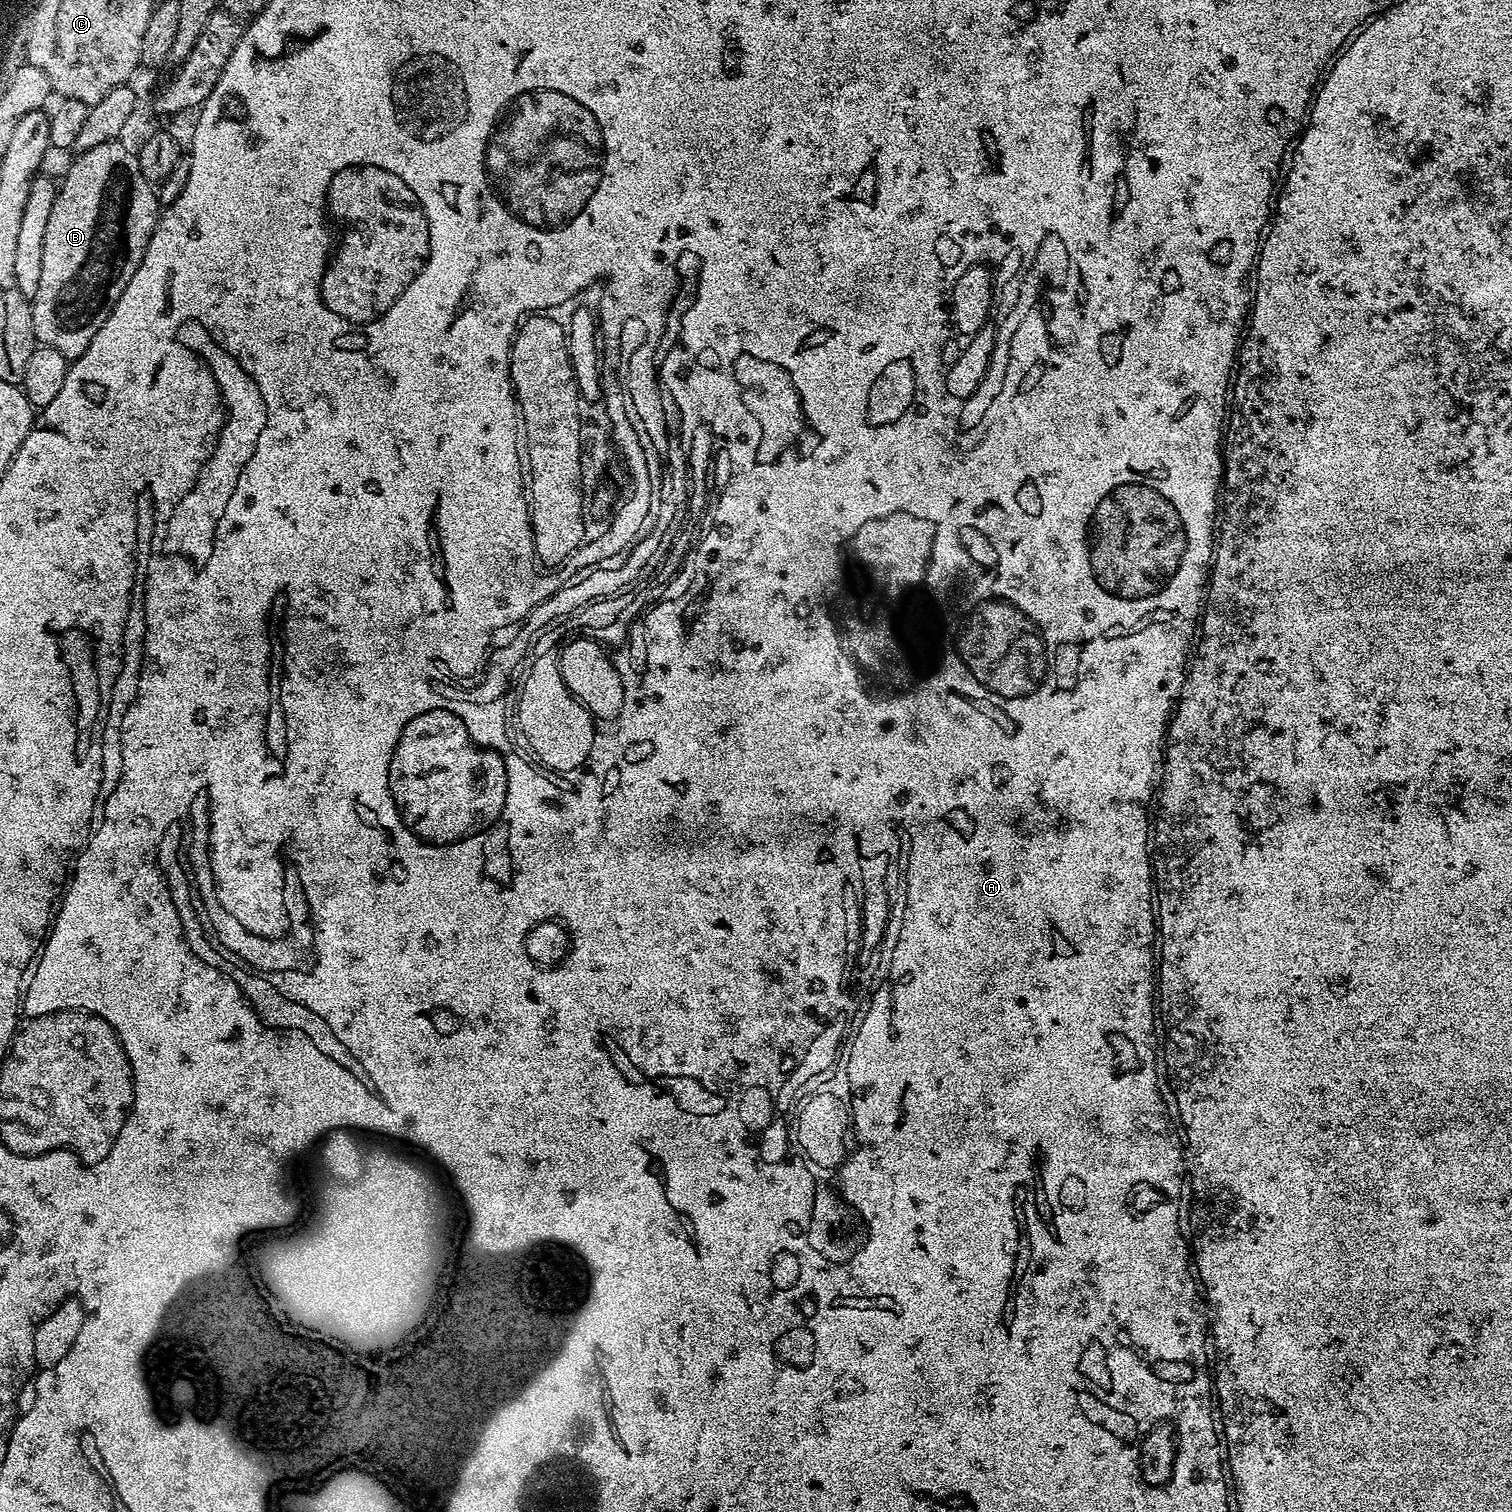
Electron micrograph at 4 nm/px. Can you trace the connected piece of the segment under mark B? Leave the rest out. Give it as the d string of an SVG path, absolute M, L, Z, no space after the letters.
M120 138L110 142L102 142L102 146L94 146L75 157L77 160L69 166L64 181L62 179L59 181L56 197L54 198L54 210L50 210L50 222L46 225L46 243L42 246L42 278L38 281L38 294L31 297L30 300L33 314L33 330L36 335L37 345L58 350L58 354L62 354L70 362L77 360L88 349L94 334L98 334L98 330L102 330L102 322L106 322L106 318L110 318L118 298L122 298L122 294L126 290L126 282L130 282L130 278L134 278L134 270L138 270L138 266L146 254L146 246L154 234L156 221L160 219L162 211L157 189L142 174L139 155L133 149L131 152L123 144L124 142Z

